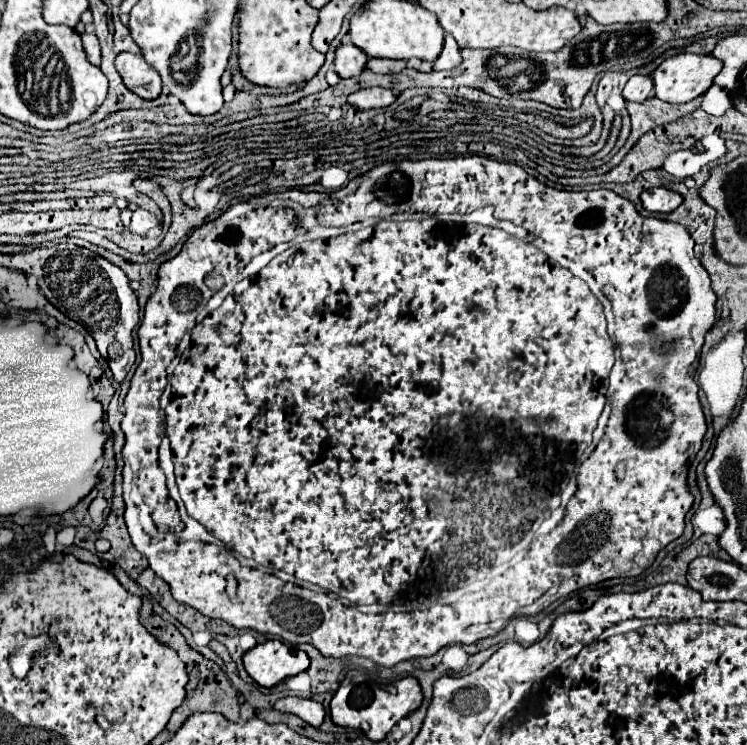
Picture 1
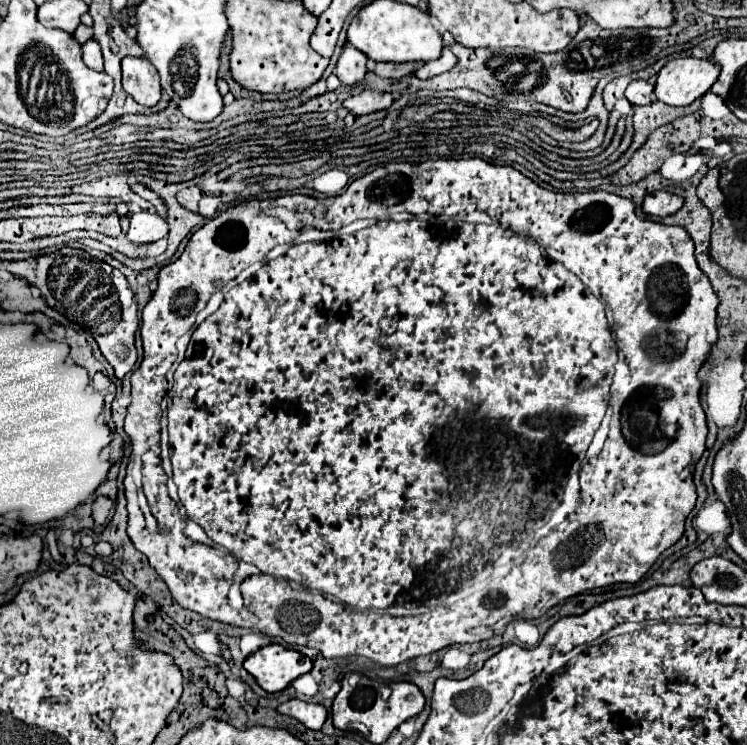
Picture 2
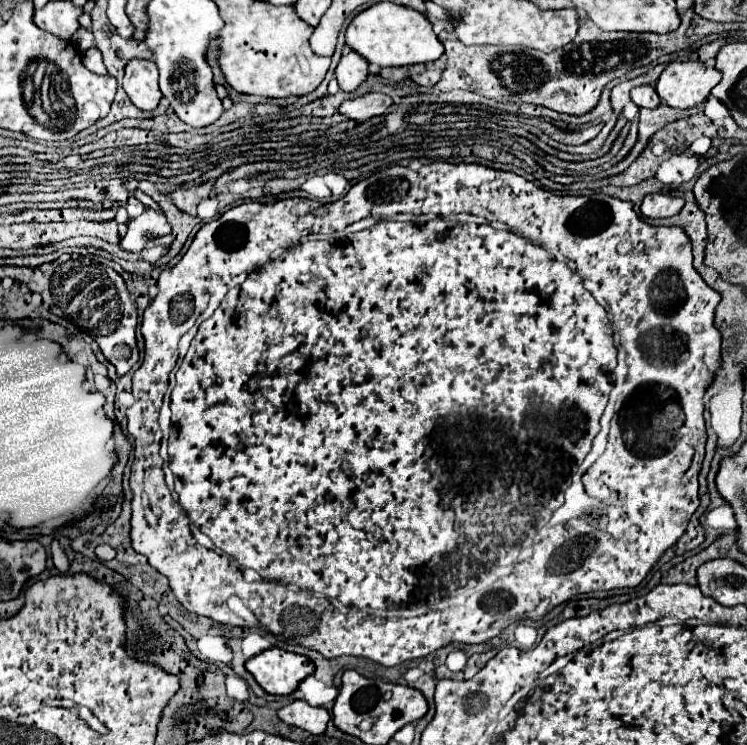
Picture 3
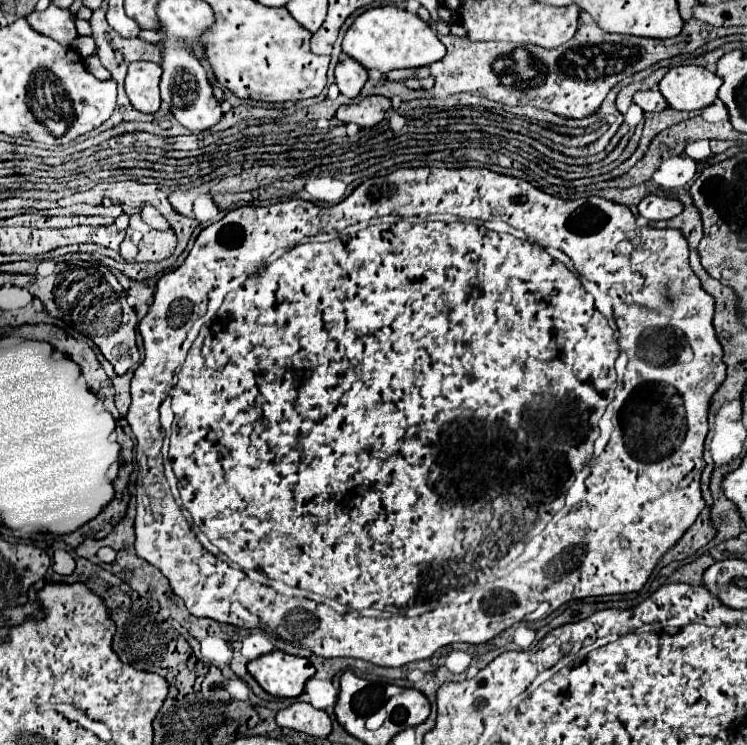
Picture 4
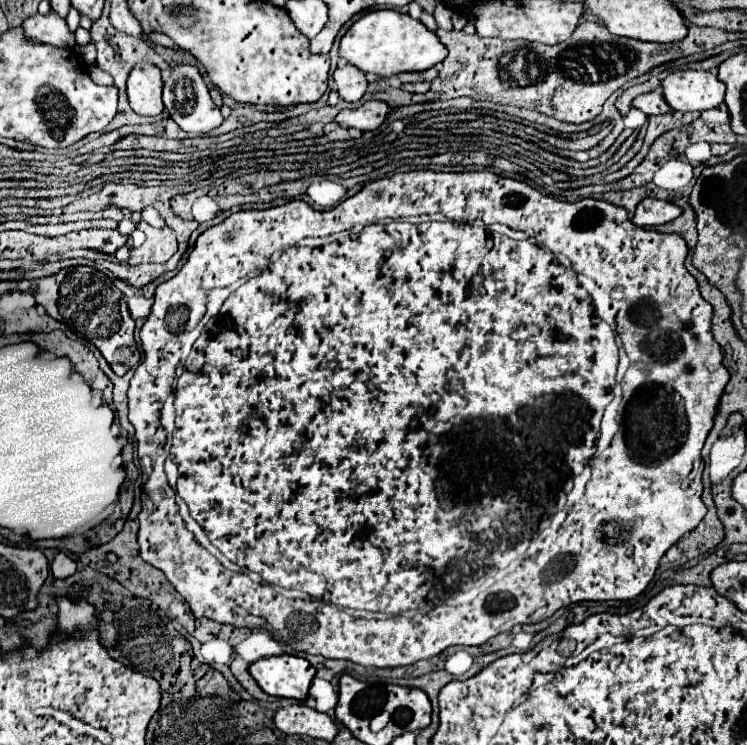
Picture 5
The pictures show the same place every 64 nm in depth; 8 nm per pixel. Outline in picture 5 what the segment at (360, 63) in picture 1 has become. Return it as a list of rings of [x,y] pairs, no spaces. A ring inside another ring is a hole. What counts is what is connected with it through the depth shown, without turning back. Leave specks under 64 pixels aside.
[[[342,64],[336,72],[334,72],[334,82],[338,88],[338,94],[342,100],[346,102],[358,102],[368,86],[366,74],[360,72],[356,66],[352,64]]]

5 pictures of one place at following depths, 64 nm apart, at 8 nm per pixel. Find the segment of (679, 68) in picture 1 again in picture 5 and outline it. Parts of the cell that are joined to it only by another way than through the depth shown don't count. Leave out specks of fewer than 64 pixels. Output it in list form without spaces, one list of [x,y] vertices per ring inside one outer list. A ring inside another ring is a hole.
[[[682,70],[662,80],[664,100],[678,112],[702,112],[718,108],[724,102],[726,86],[712,72]]]

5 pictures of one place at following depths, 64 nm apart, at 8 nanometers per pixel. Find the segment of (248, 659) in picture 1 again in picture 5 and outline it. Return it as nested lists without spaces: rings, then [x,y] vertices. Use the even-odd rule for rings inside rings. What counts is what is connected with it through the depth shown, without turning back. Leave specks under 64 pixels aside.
[[[270,656],[250,666],[252,678],[270,696],[306,700],[316,668],[298,656]]]

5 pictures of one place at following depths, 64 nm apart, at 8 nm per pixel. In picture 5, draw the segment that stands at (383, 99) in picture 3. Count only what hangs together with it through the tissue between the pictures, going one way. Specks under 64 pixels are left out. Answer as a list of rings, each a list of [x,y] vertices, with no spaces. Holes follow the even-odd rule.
[[[370,100],[370,102],[364,102],[360,108],[342,110],[336,116],[336,122],[344,128],[356,128],[356,130],[366,132],[366,130],[376,130],[384,122],[388,112],[390,112],[388,104]]]

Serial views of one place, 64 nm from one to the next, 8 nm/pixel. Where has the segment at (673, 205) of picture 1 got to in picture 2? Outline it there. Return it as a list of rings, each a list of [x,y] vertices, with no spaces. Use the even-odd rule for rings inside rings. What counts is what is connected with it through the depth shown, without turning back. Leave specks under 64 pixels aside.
[[[664,190],[650,192],[644,198],[642,210],[650,216],[672,216],[682,208],[682,198]]]

